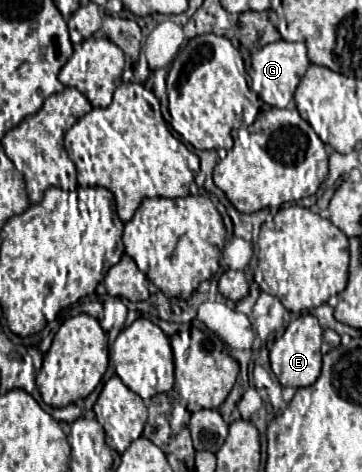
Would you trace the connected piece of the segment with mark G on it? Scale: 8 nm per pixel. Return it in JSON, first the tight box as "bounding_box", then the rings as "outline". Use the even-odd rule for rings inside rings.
{"bounding_box":[248,39,310,107],"outline":[[[282,39],[276,43],[270,43],[252,55],[251,68],[248,72],[250,80],[253,81],[252,89],[264,103],[272,107],[286,107],[292,101],[294,91],[300,79],[304,77],[308,65],[310,61],[306,57],[304,43],[288,43]]]}

